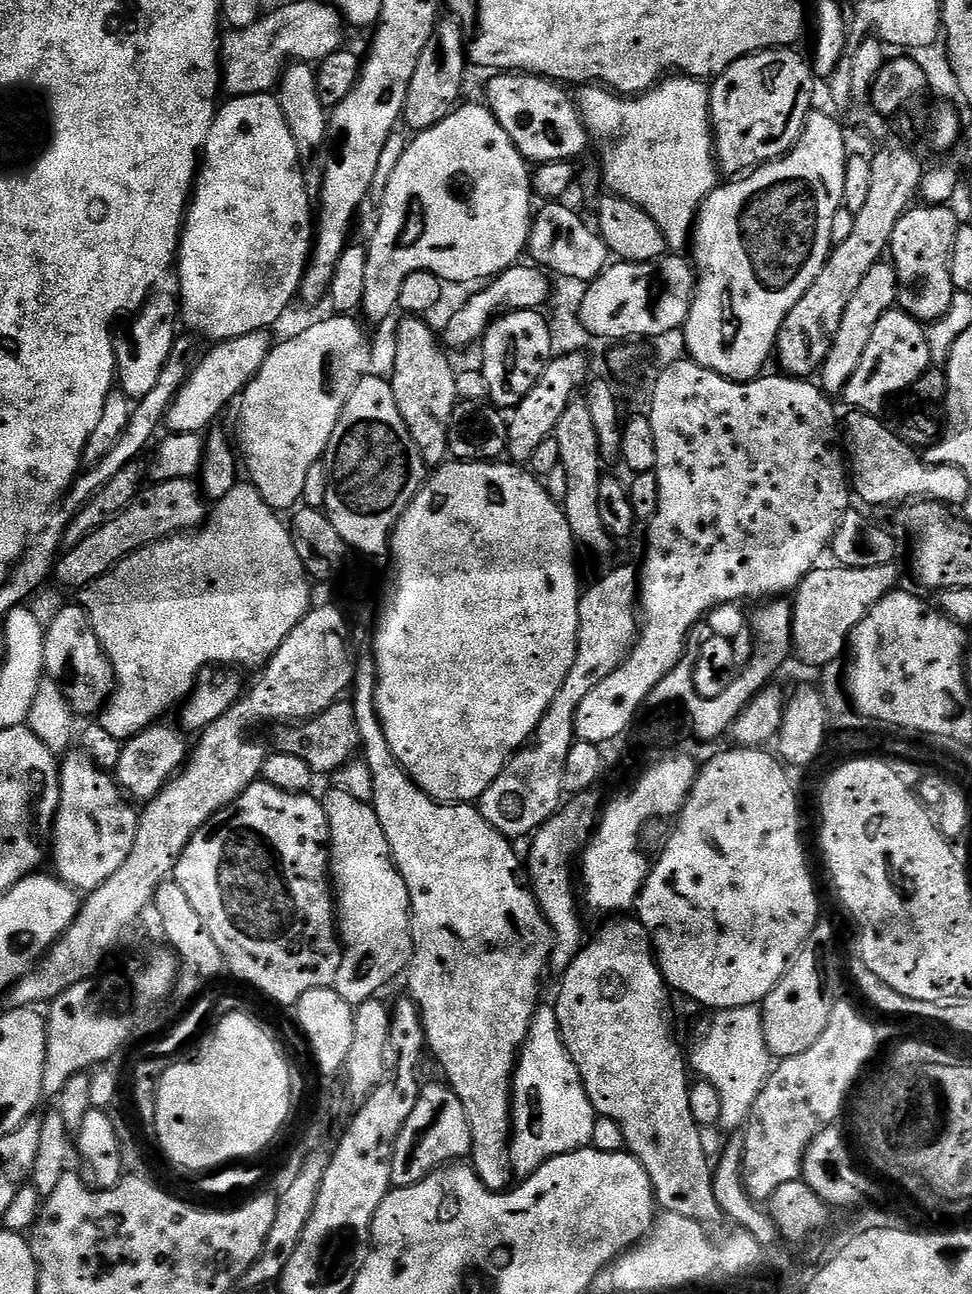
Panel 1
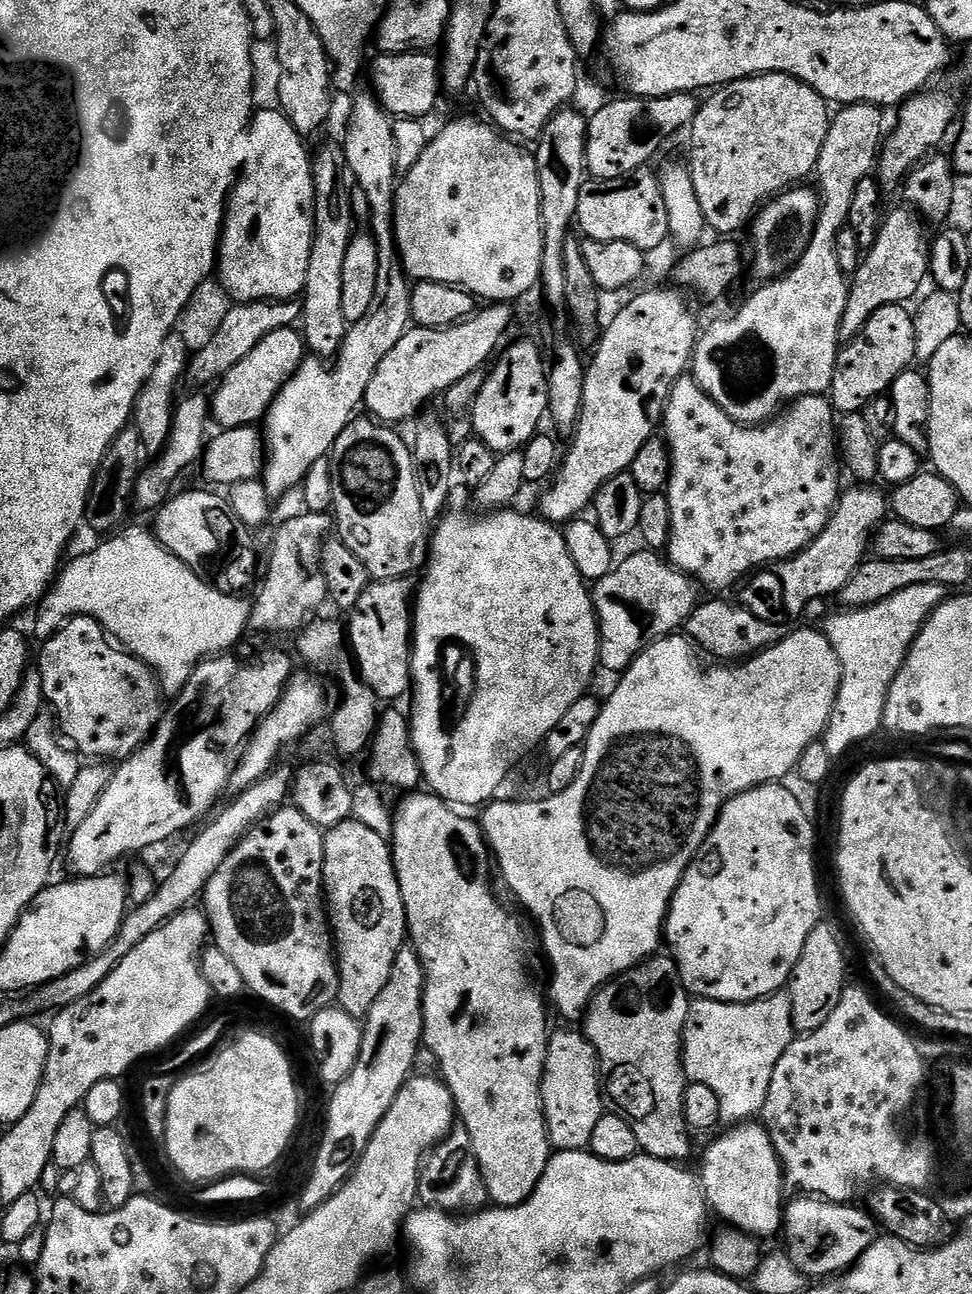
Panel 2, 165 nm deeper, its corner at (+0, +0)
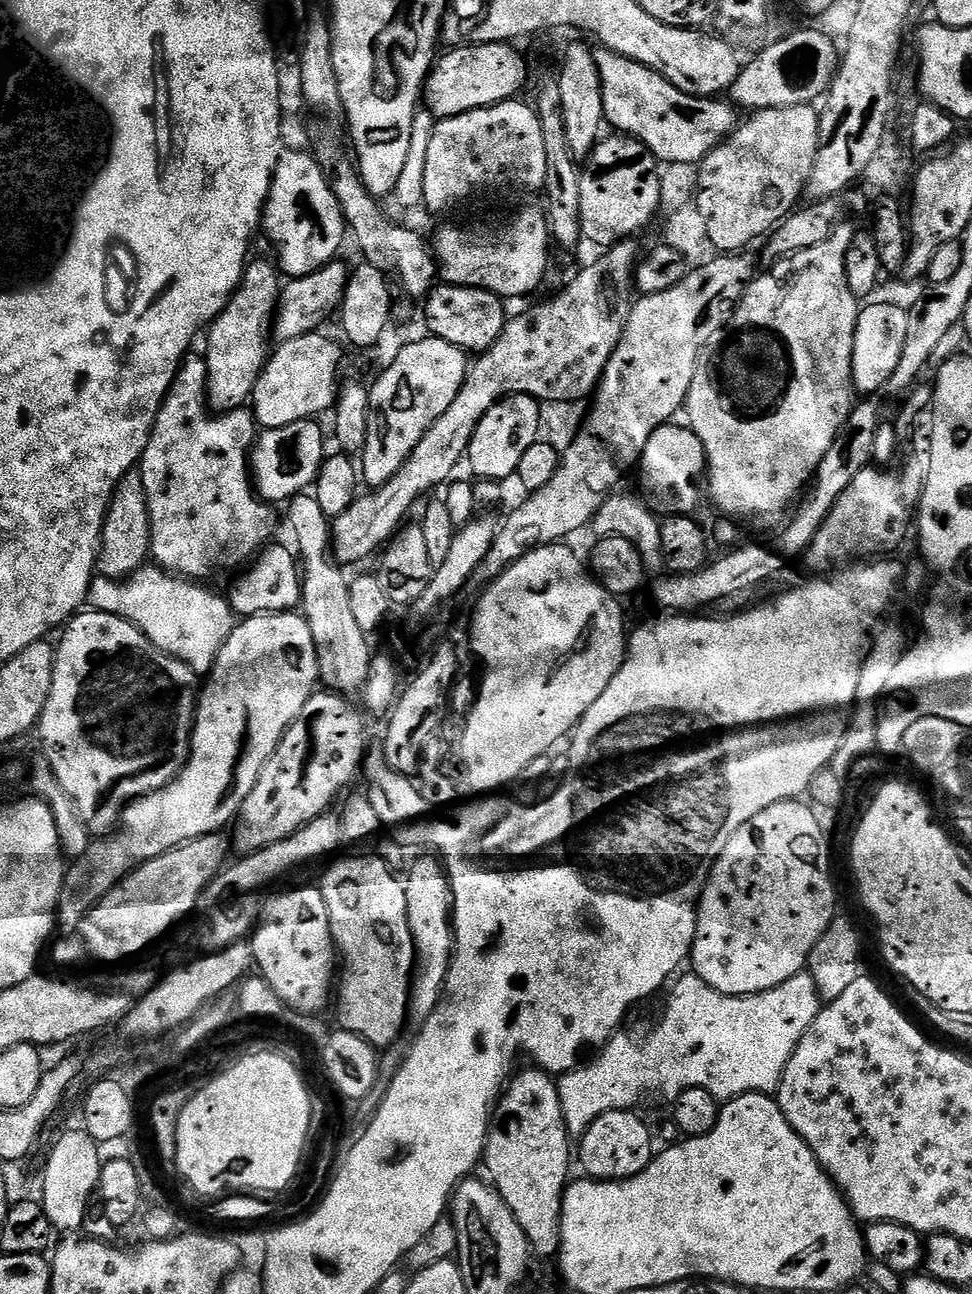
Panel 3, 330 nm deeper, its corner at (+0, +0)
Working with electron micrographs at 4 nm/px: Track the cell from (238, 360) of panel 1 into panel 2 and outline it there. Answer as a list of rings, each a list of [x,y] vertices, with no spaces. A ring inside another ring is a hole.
[[[295,327],[274,330],[274,334],[266,334],[266,338],[262,338],[262,342],[258,342],[258,346],[254,346],[254,350],[250,350],[250,354],[246,354],[246,358],[242,358],[242,362],[238,362],[238,366],[231,368],[225,374],[224,379],[215,385],[216,394],[212,394],[210,398],[211,419],[215,423],[217,420],[221,429],[251,428],[259,425],[259,420],[261,423],[271,410],[272,403],[275,402],[276,395],[280,393],[281,386],[299,370],[305,359],[306,345],[304,338]]]

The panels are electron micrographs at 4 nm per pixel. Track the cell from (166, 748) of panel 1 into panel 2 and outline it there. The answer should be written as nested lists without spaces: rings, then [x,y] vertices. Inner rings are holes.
[[[268,648],[261,656],[248,661],[235,660],[232,654],[217,654],[202,660],[180,695],[171,701],[152,737],[134,755],[119,761],[101,800],[67,841],[71,875],[83,878],[107,873],[111,869],[108,867],[123,856],[164,844],[191,824],[199,825],[221,803],[220,795],[232,783],[232,772],[245,744],[256,731],[256,725],[272,713],[293,675],[292,660],[280,648]]]

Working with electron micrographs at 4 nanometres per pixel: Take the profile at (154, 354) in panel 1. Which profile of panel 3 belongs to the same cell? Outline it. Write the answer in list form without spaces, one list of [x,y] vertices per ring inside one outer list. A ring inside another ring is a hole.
[[[189,354],[180,363],[180,369],[176,372],[174,382],[166,394],[166,398],[160,403],[160,409],[156,415],[156,421],[152,427],[150,438],[146,442],[146,450],[140,459],[138,470],[142,474],[142,483],[146,486],[146,498],[148,499],[148,513],[150,514],[150,526],[152,527],[152,551],[151,559],[165,572],[173,573],[181,578],[187,578],[193,582],[208,582],[211,576],[219,572],[235,573],[239,564],[247,565],[260,555],[262,549],[273,539],[276,532],[276,516],[272,513],[273,505],[269,501],[261,500],[250,475],[250,453],[252,445],[256,443],[258,425],[255,416],[247,407],[235,408],[233,412],[213,414],[208,407],[208,367],[203,355]]]

